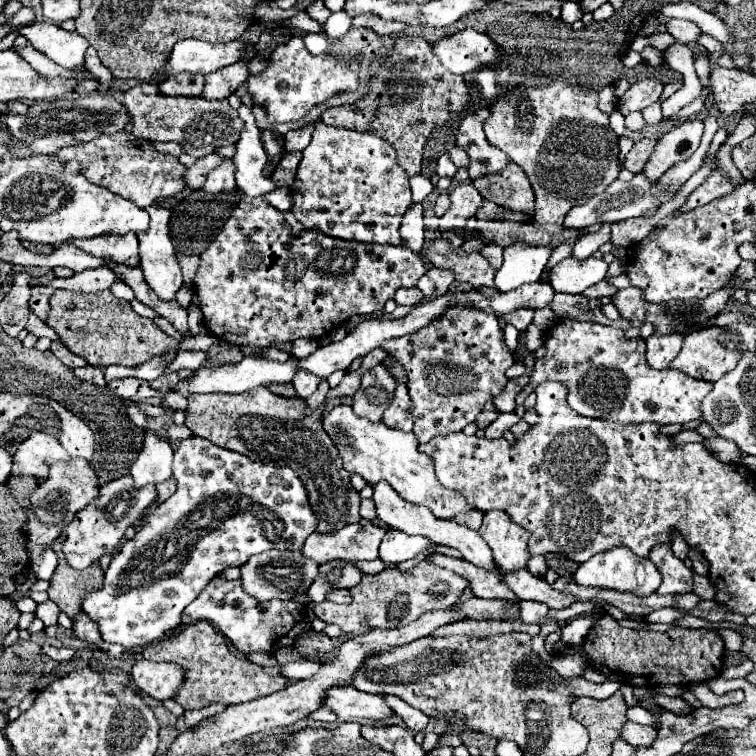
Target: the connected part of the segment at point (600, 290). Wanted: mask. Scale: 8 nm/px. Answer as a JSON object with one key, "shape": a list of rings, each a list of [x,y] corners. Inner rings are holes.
{"shape":[[[600,281],[600,283],[596,283],[593,287],[586,289],[584,295],[590,297],[590,299],[596,299],[596,297],[612,297],[616,291],[618,289],[614,285],[610,285],[606,281]]]}

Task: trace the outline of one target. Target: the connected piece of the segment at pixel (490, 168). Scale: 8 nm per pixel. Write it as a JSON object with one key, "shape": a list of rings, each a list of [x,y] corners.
{"shape":[[[488,109],[468,113],[466,119],[462,119],[456,129],[456,145],[460,149],[464,149],[470,157],[468,173],[470,173],[472,181],[476,177],[500,173],[500,169],[504,169],[510,163],[508,155],[504,151],[500,151],[488,143],[484,129],[482,129],[482,121],[486,117],[488,117]]]}

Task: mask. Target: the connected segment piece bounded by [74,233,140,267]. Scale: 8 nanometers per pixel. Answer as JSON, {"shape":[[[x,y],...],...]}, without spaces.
{"shape":[[[128,233],[124,237],[104,235],[104,237],[74,241],[74,243],[78,249],[92,253],[96,257],[112,257],[116,263],[124,263],[130,267],[136,267],[140,263],[138,241],[136,241],[136,235],[132,235],[132,233]]]}

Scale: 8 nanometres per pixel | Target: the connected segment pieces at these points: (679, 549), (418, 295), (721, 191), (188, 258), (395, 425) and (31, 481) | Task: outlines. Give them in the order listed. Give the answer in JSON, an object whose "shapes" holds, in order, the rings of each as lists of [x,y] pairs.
{"shapes":[[[[672,535],[672,551],[678,559],[684,559],[688,555],[688,543],[682,539],[682,535]]],[[[412,287],[412,289],[400,289],[400,291],[396,291],[394,301],[398,305],[418,305],[422,301],[422,297],[424,297],[422,291],[418,287]]],[[[716,169],[700,187],[696,187],[690,193],[690,197],[686,199],[686,203],[680,209],[676,209],[674,215],[686,213],[686,211],[690,211],[694,207],[700,207],[700,205],[706,205],[706,203],[710,203],[710,201],[714,201],[714,199],[718,199],[722,195],[728,195],[728,191],[732,191],[732,189],[734,189],[734,185],[724,177],[724,173],[720,173]]],[[[178,255],[176,257],[180,267],[182,267],[182,273],[184,273],[184,283],[192,285],[192,279],[196,275],[196,269],[200,265],[200,257],[198,255]]],[[[398,383],[394,399],[390,403],[390,407],[386,409],[382,423],[386,427],[392,429],[400,429],[400,431],[412,431],[412,413],[410,413],[412,401],[408,397],[408,389],[404,383]]],[[[10,477],[6,483],[12,491],[12,495],[16,497],[16,501],[28,509],[30,507],[30,495],[36,491],[38,481],[34,477]]]]}

